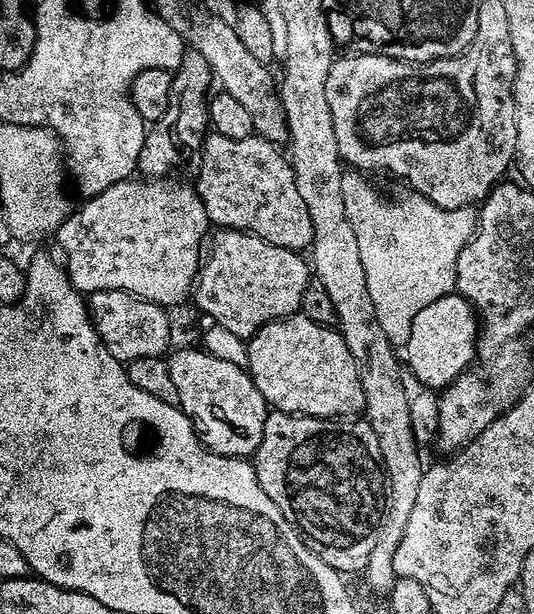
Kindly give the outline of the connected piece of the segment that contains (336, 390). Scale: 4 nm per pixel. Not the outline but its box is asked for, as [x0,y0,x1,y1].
[247,312,364,420]

